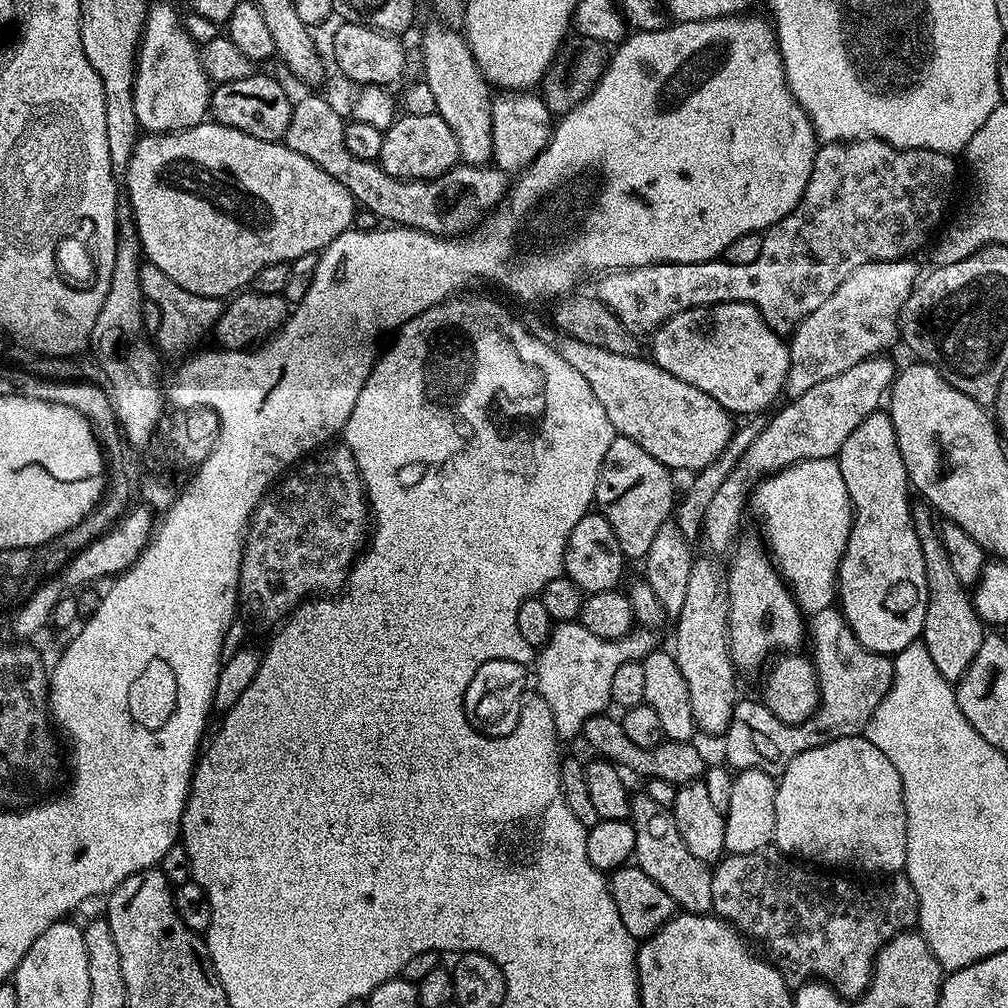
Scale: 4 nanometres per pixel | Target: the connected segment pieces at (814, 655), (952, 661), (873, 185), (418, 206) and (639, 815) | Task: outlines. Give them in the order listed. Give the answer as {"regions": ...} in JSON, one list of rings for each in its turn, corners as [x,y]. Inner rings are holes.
{"regions":[[[[836,606],[811,613],[810,644],[811,640],[810,659],[820,683],[818,710],[805,724],[787,724],[774,718],[763,702],[755,704],[752,700],[737,699],[730,726],[722,736],[724,756],[733,769],[753,768],[779,777],[798,754],[831,740],[861,735],[870,718],[874,718],[878,702],[886,698],[892,685],[893,657],[866,650],[866,646],[854,638],[854,630],[850,630],[844,613]]],[[[920,502],[917,508],[911,509],[912,528],[916,532],[918,550],[926,566],[926,622],[922,633],[922,643],[930,650],[930,659],[938,666],[938,674],[949,682],[957,682],[963,678],[967,668],[975,660],[979,647],[986,635],[986,625],[976,613],[972,597],[966,591],[966,585],[958,582],[958,574],[950,567],[950,558],[946,558],[946,546],[942,546],[942,538],[937,521],[932,521],[934,512],[927,503]]],[[[857,138],[847,142],[825,143],[816,149],[810,182],[806,182],[806,190],[802,194],[798,206],[793,212],[786,214],[786,218],[782,218],[777,224],[772,224],[766,229],[763,233],[762,254],[758,254],[758,258],[754,258],[754,262],[730,264],[723,258],[717,258],[697,264],[647,264],[641,268],[617,270],[601,275],[597,279],[600,281],[596,284],[594,295],[619,318],[622,326],[626,326],[626,330],[637,334],[643,334],[643,332],[651,334],[670,318],[674,318],[691,308],[707,308],[709,304],[727,304],[730,300],[752,304],[763,314],[764,321],[774,331],[781,334],[791,333],[800,321],[806,319],[814,310],[818,310],[818,306],[822,306],[822,302],[826,302],[826,298],[830,298],[830,294],[834,294],[834,290],[838,290],[838,286],[842,286],[842,282],[846,282],[846,278],[850,278],[850,274],[854,274],[854,270],[858,270],[860,266],[866,266],[875,260],[903,260],[916,254],[912,252],[918,251],[924,243],[926,243],[925,245],[929,243],[930,237],[937,231],[936,223],[943,218],[944,211],[948,208],[948,195],[951,194],[952,187],[956,184],[956,164],[952,160],[955,159],[946,152],[935,152],[929,148],[896,148],[892,144],[887,144],[885,140],[875,138]]],[[[304,96],[297,99],[292,106],[290,114],[290,126],[286,126],[286,134],[282,143],[294,154],[302,154],[302,158],[310,158],[314,166],[326,170],[330,178],[342,182],[346,190],[356,199],[360,208],[370,210],[382,222],[391,222],[401,228],[417,228],[428,232],[432,236],[459,237],[473,231],[499,205],[500,201],[509,193],[510,176],[495,166],[481,166],[478,164],[457,163],[456,167],[446,170],[446,174],[436,176],[432,180],[403,180],[386,174],[375,160],[363,160],[354,158],[346,146],[346,134],[344,133],[345,117],[340,117],[340,112],[328,100],[320,96]]],[[[646,794],[632,796],[632,815],[630,823],[634,826],[635,867],[641,868],[670,898],[681,913],[693,912],[696,916],[706,916],[712,912],[710,886],[713,869],[703,864],[690,850],[686,850],[686,842],[682,842],[682,834],[678,834],[678,826],[672,817],[671,808],[658,806],[654,798]]]]}

